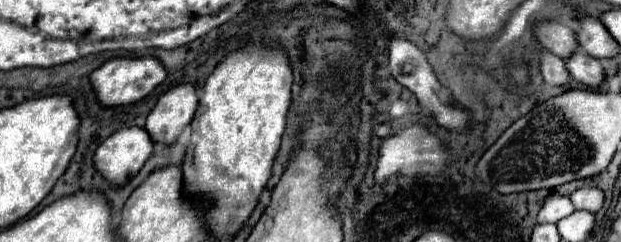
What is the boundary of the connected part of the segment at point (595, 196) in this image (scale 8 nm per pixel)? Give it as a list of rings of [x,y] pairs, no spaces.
[[[586,186],[586,188],[578,188],[570,194],[570,200],[574,204],[576,210],[588,210],[588,212],[598,212],[602,208],[604,202],[604,194],[598,188]]]

